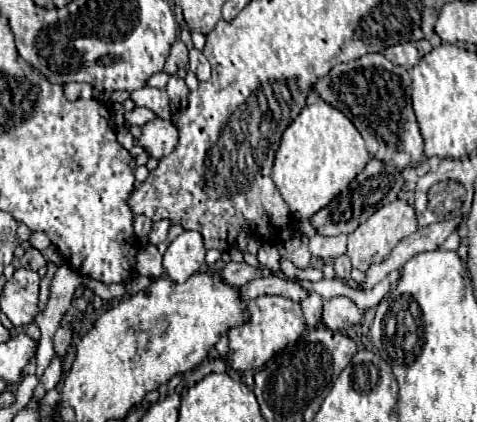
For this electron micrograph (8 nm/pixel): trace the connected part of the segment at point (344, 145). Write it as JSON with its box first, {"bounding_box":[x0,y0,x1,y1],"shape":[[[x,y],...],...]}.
{"bounding_box":[271,99,371,221],"shape":[[[319,99],[317,103],[307,105],[283,131],[271,177],[291,213],[295,217],[299,215],[301,221],[307,221],[335,195],[349,187],[349,183],[365,169],[369,159],[371,155],[367,153],[365,141],[355,125],[341,111]]]}

